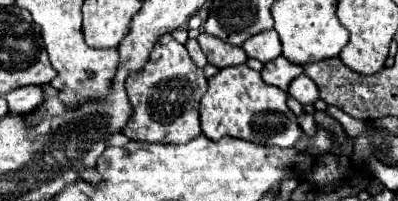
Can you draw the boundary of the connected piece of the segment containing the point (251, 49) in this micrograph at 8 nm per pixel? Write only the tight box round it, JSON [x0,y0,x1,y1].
[242,29,282,63]

